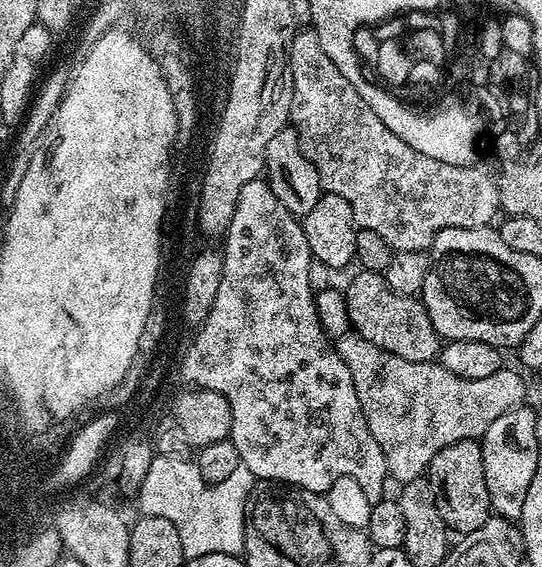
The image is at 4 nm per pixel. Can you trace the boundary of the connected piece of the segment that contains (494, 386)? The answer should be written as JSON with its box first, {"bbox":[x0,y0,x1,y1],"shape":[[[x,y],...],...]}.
{"bbox":[335,333,526,485],"shape":[[[348,333],[338,338],[335,346],[347,369],[351,369],[351,381],[355,381],[355,393],[359,393],[359,405],[363,409],[367,429],[371,429],[371,437],[379,441],[379,449],[383,449],[385,454],[388,478],[398,479],[398,484],[401,485],[422,478],[428,472],[439,449],[455,445],[455,441],[464,439],[480,440],[491,421],[503,417],[503,413],[507,413],[512,407],[522,406],[526,402],[525,383],[521,380],[520,370],[517,372],[502,369],[491,373],[491,377],[467,381],[463,377],[455,377],[455,373],[447,373],[447,369],[443,369],[440,362],[416,364],[415,361],[405,361],[384,348],[377,348],[356,333]]]}

